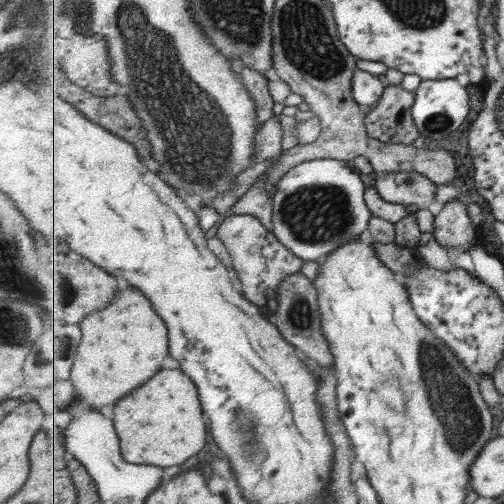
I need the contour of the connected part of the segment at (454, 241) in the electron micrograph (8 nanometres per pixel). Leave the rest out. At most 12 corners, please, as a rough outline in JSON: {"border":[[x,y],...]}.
{"border":[[461,196],[434,218],[441,247],[465,249],[475,223]]}

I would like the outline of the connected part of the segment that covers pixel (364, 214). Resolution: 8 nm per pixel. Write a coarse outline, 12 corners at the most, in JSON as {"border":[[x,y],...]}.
{"border":[[305,161],[276,186],[272,232],[323,262],[368,235],[365,182]]}

